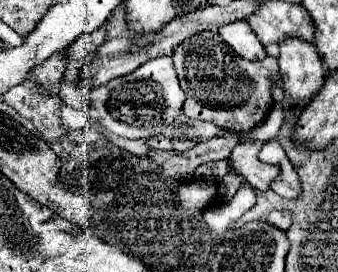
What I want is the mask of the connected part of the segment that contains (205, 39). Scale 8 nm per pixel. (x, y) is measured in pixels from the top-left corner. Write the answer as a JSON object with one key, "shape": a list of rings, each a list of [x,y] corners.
{"shape":[[[207,30],[207,32],[201,32],[201,34],[181,42],[175,48],[173,58],[175,58],[175,70],[177,70],[181,90],[187,96],[185,108],[183,108],[185,116],[195,118],[195,120],[213,122],[213,124],[217,124],[225,130],[231,130],[231,132],[245,132],[265,120],[265,116],[273,104],[273,96],[271,96],[273,84],[277,84],[277,80],[279,80],[279,66],[277,66],[275,58],[267,56],[265,60],[249,62],[249,60],[237,56],[237,52],[233,52],[233,48],[229,48],[221,40],[217,30]]]}

